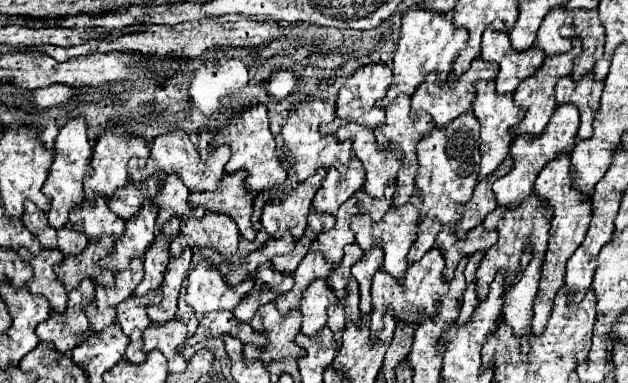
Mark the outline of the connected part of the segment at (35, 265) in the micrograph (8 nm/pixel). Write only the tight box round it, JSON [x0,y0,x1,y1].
[17,249,67,313]

